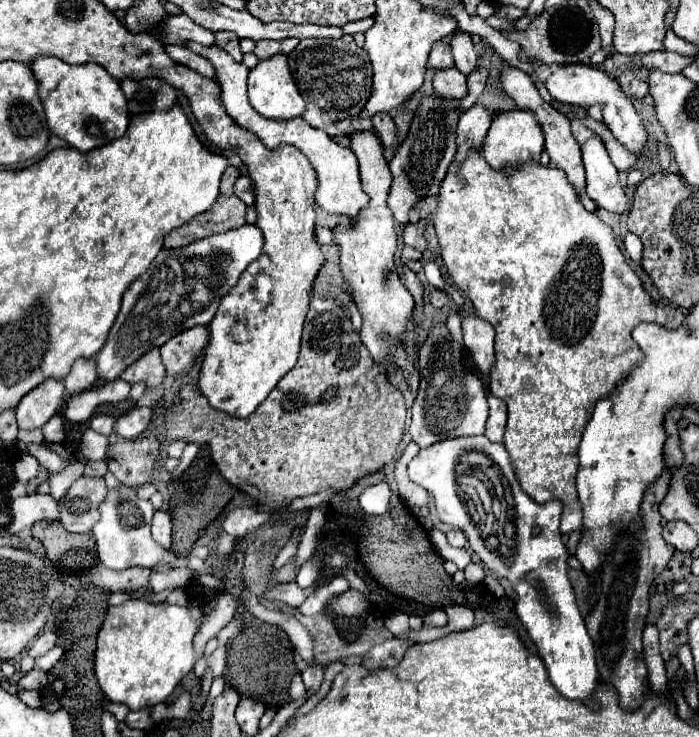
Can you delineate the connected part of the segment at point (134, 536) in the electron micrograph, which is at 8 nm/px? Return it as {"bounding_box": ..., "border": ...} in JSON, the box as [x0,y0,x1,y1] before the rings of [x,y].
{"bounding_box":[92,489,178,569],"border":[[[110,489],[106,501],[100,505],[100,521],[94,525],[92,533],[96,537],[96,549],[98,549],[98,561],[110,569],[128,569],[128,567],[156,567],[158,563],[170,563],[178,567],[178,557],[172,551],[166,551],[158,547],[158,543],[150,535],[152,525],[152,505],[150,501],[144,501],[142,511],[136,507],[136,495],[134,489]]]}

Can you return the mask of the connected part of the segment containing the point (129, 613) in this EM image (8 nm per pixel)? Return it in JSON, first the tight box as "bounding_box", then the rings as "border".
{"bounding_box":[94,599,198,711],"border":[[[130,599],[120,607],[110,607],[98,633],[94,673],[104,695],[112,703],[124,703],[138,711],[166,701],[176,685],[194,669],[194,635],[198,623],[190,611],[170,603],[148,603]]]}

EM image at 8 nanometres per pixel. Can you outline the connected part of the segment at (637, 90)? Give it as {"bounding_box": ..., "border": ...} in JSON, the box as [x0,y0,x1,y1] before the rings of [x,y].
{"bounding_box":[630,79,650,101],"border":[[[634,79],[634,81],[630,83],[630,97],[638,99],[638,101],[644,101],[644,97],[646,97],[648,93],[650,93],[650,91],[648,91],[648,83],[646,83],[646,81]]]}

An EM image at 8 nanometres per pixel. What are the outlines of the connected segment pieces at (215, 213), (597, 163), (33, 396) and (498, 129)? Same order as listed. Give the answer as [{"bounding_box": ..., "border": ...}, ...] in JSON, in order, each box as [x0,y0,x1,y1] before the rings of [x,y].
[{"bounding_box":[164,167,246,249],"border":[[[228,167],[222,175],[222,183],[220,183],[220,195],[216,199],[216,203],[212,205],[210,211],[194,217],[192,221],[188,221],[186,225],[182,225],[180,229],[174,229],[166,241],[164,247],[166,249],[176,249],[176,247],[184,247],[192,241],[200,241],[208,235],[214,233],[222,233],[228,229],[236,229],[242,227],[244,221],[244,213],[246,213],[246,205],[234,195],[234,181],[240,177],[236,167]]]},{"bounding_box":[582,139,632,215],"border":[[[588,139],[582,145],[582,159],[586,169],[586,191],[596,205],[618,215],[628,215],[632,203],[626,195],[626,189],[620,185],[618,169],[610,161],[602,141]]]},{"bounding_box":[16,379,64,429],"border":[[[48,379],[36,389],[26,393],[16,409],[20,429],[38,429],[48,423],[58,411],[64,397],[64,383],[58,379]]]},{"bounding_box":[482,111,544,171],"border":[[[504,111],[494,115],[488,135],[482,145],[482,157],[490,167],[500,171],[514,171],[520,163],[540,163],[540,153],[544,149],[544,133],[536,117],[528,111]]]}]

